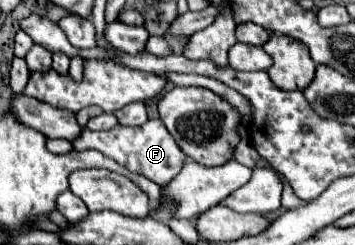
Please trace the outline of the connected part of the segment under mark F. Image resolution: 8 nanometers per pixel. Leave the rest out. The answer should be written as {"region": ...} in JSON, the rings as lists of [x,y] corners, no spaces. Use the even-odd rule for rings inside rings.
{"region":[[[149,120],[137,128],[115,126],[115,130],[105,130],[105,132],[93,132],[89,128],[83,128],[81,136],[73,142],[73,148],[77,148],[77,150],[95,148],[95,150],[103,152],[105,156],[113,158],[117,164],[125,166],[127,170],[131,170],[135,174],[143,174],[159,186],[165,186],[165,182],[169,182],[173,176],[177,176],[181,166],[187,160],[185,154],[181,154],[181,148],[177,146],[177,142],[173,142],[173,136],[165,130],[161,120]]]}

